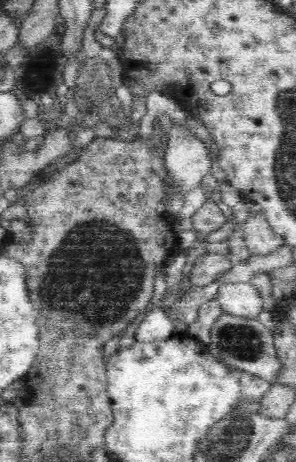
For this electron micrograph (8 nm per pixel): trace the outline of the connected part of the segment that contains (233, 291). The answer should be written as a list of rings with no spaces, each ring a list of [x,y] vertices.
[[[225,283],[219,287],[217,297],[221,309],[231,315],[258,319],[263,311],[263,301],[259,291],[249,283]]]

